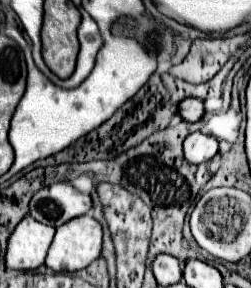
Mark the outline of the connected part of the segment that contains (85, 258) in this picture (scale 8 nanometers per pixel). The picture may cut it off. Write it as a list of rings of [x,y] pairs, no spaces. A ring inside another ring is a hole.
[[[93,215],[75,217],[75,221],[57,227],[45,265],[53,271],[81,271],[101,257],[101,243],[101,223]]]

